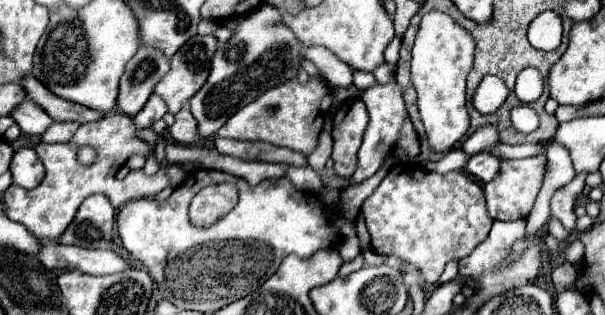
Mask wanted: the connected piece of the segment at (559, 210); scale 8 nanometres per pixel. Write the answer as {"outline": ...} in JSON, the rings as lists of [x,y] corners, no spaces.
{"outline":[[[577,174],[567,186],[559,188],[550,201],[551,216],[559,218],[565,230],[575,232],[577,230],[577,216],[575,216],[574,206],[577,194],[585,186],[585,176],[587,174]]]}

